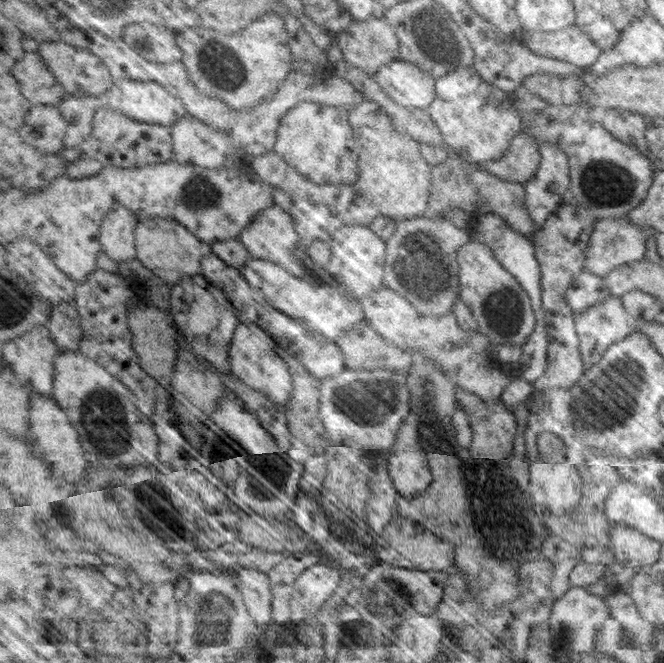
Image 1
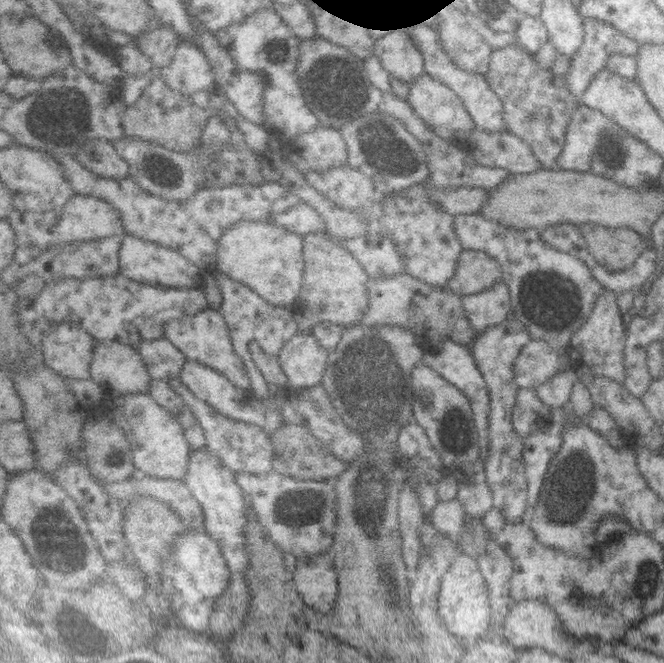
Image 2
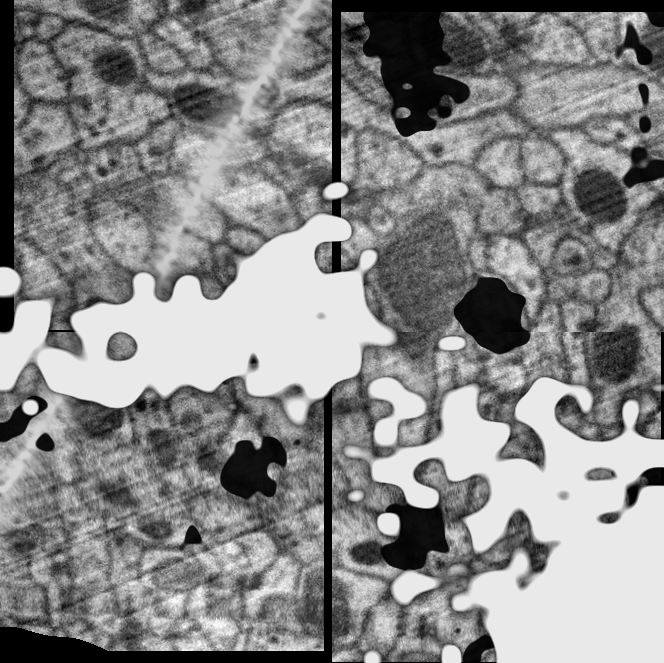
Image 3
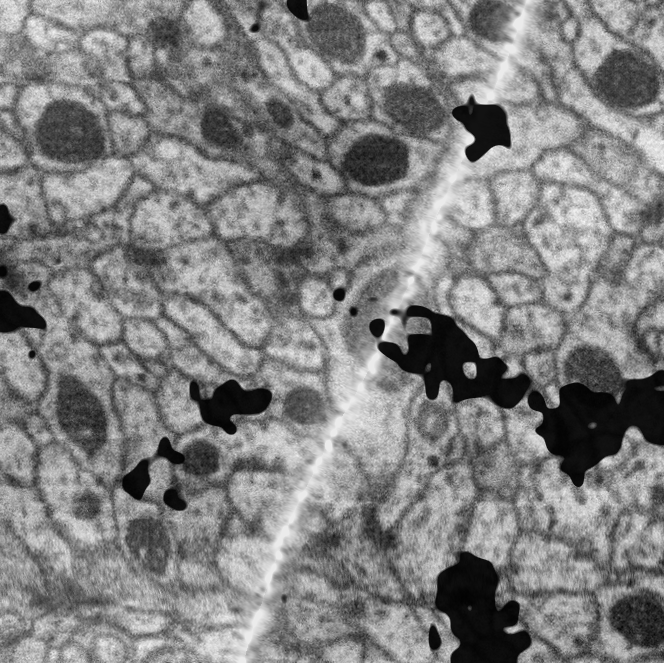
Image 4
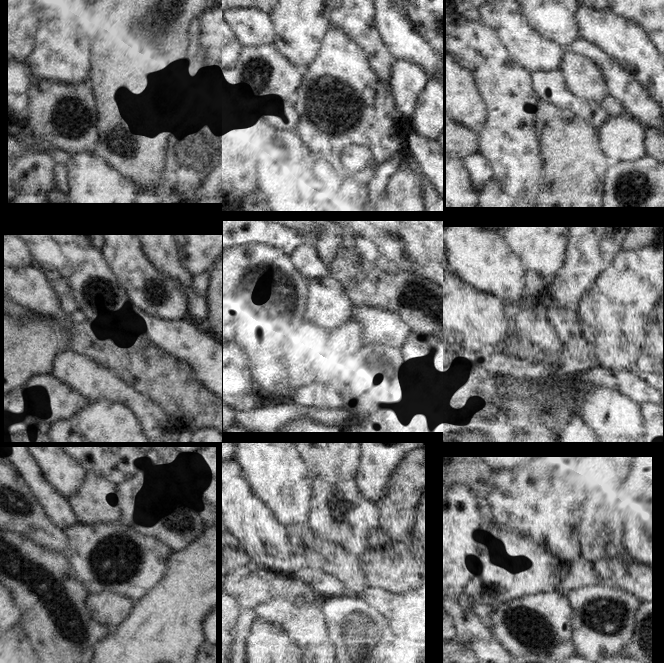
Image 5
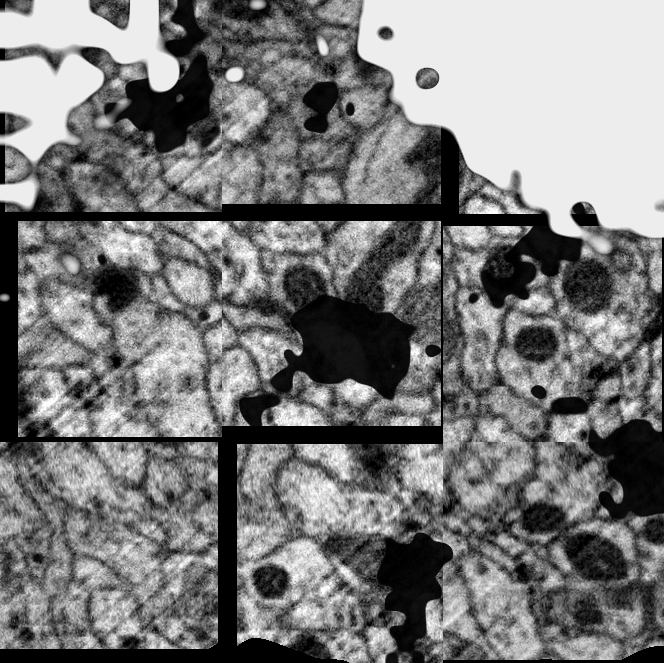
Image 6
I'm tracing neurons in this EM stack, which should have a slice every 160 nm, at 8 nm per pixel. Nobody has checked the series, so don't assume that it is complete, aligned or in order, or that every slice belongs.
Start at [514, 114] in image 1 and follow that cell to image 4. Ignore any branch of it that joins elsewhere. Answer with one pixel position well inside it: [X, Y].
[474, 208]

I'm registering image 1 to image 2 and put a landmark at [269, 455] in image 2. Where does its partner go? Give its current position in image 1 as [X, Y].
[321, 344]

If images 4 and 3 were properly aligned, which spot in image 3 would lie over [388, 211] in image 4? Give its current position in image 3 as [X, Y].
[428, 151]

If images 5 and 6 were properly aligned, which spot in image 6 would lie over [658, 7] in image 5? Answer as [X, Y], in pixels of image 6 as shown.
[233, 189]

